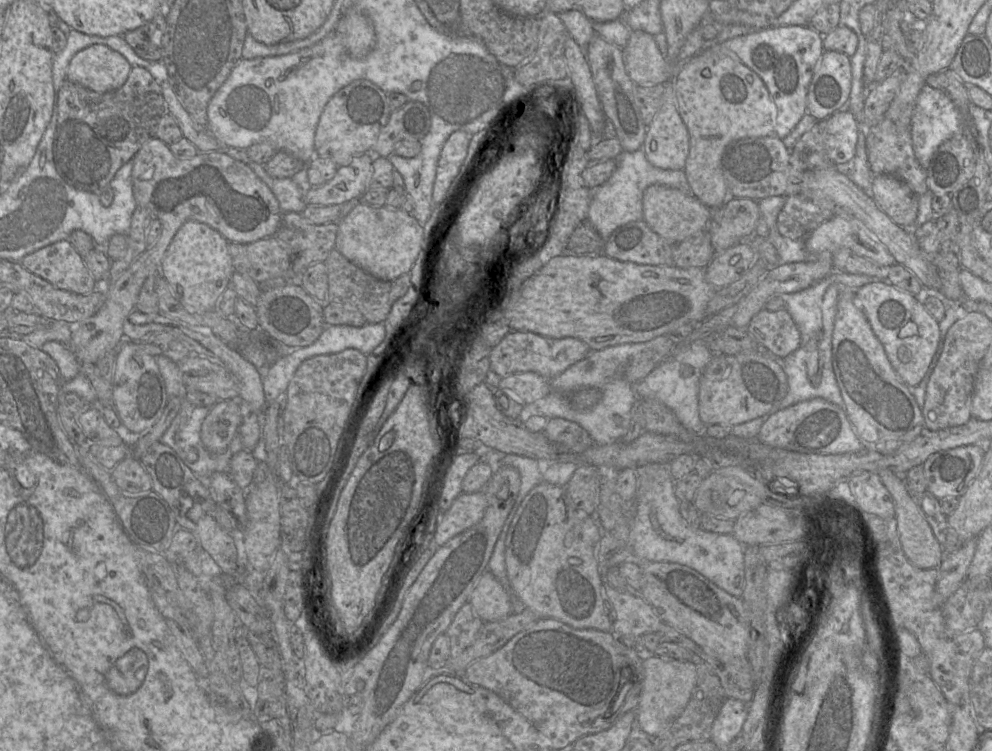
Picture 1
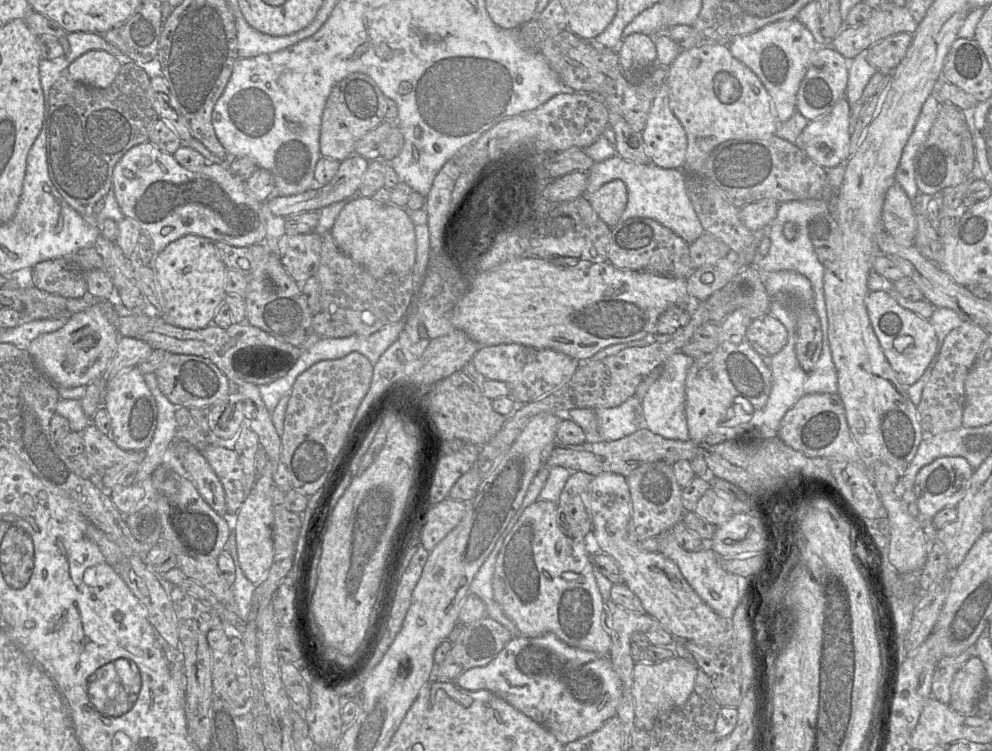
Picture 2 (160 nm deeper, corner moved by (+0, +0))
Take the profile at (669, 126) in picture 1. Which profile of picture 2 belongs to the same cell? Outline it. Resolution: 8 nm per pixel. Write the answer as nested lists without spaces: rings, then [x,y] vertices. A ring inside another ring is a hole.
[[[667,81],[651,102],[644,130],[644,150],[651,163],[664,169],[681,169],[687,149],[686,133],[669,105]]]

